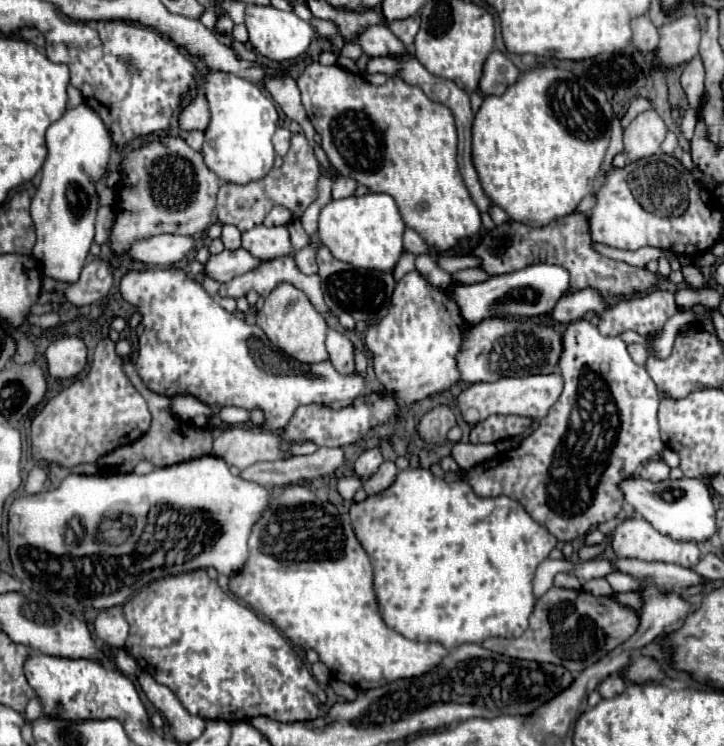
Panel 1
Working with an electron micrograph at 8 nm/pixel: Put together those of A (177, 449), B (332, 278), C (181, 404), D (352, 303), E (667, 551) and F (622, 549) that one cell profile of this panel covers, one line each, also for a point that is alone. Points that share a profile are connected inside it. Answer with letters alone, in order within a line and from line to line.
A
B D
C
E F

